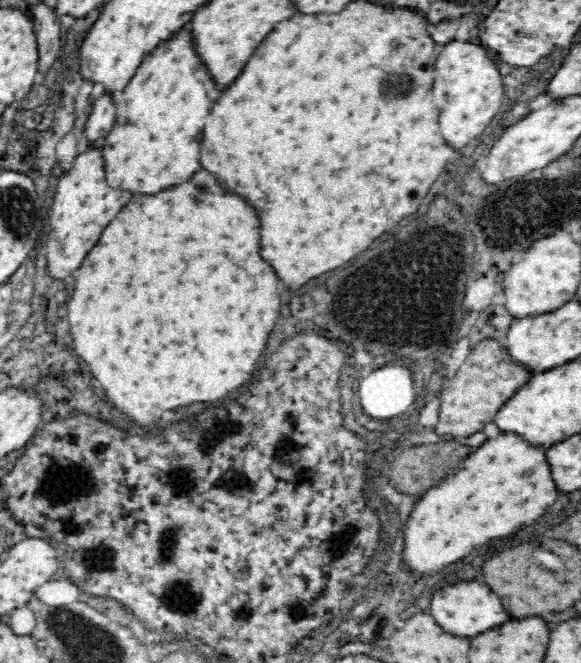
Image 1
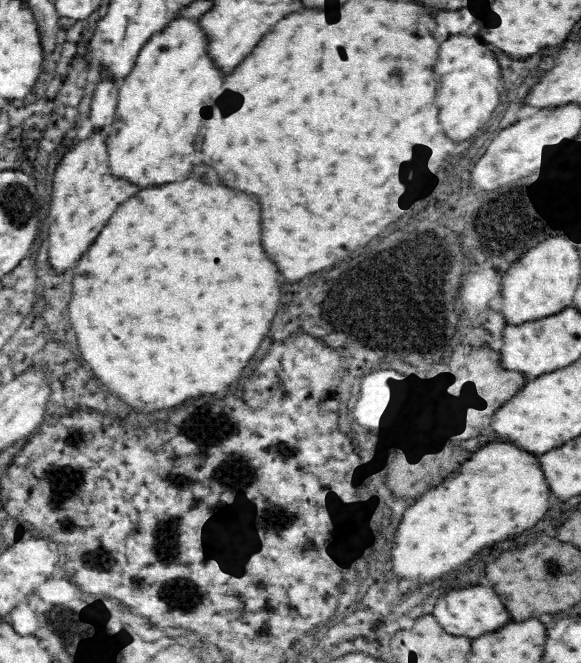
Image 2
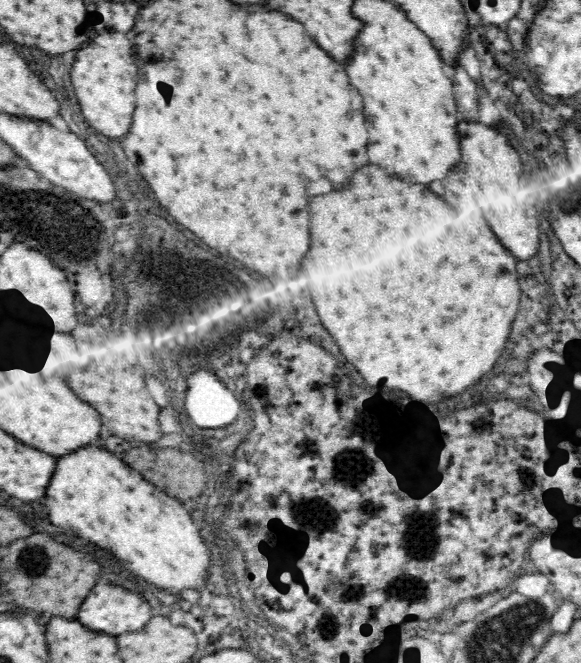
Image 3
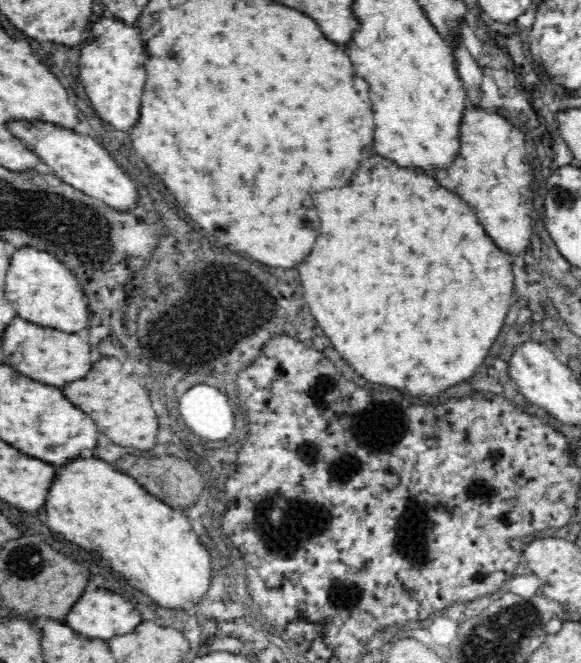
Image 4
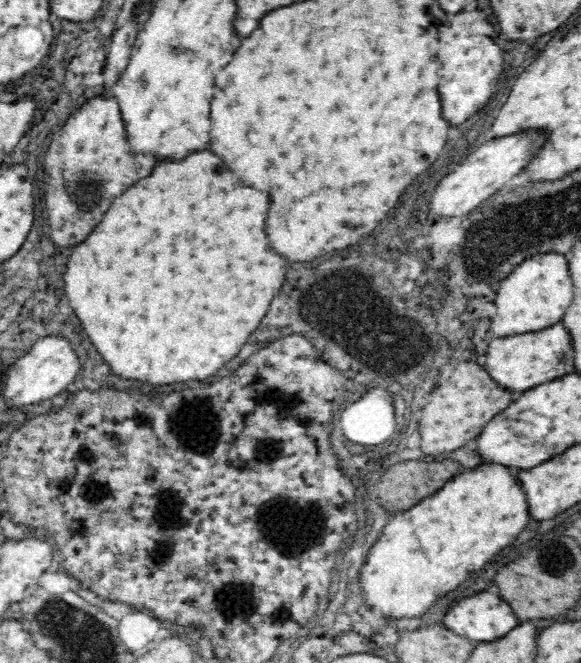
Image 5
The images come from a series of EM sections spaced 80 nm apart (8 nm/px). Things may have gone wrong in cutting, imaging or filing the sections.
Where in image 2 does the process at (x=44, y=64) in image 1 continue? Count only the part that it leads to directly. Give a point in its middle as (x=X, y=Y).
(x=40, y=4)

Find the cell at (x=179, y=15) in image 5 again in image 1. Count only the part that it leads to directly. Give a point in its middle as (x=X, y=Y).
(x=155, y=141)

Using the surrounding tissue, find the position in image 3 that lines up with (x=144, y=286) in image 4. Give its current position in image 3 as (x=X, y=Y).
(x=136, y=289)

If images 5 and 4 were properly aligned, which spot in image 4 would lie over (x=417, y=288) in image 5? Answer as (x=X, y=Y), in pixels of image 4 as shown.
(x=163, y=288)

